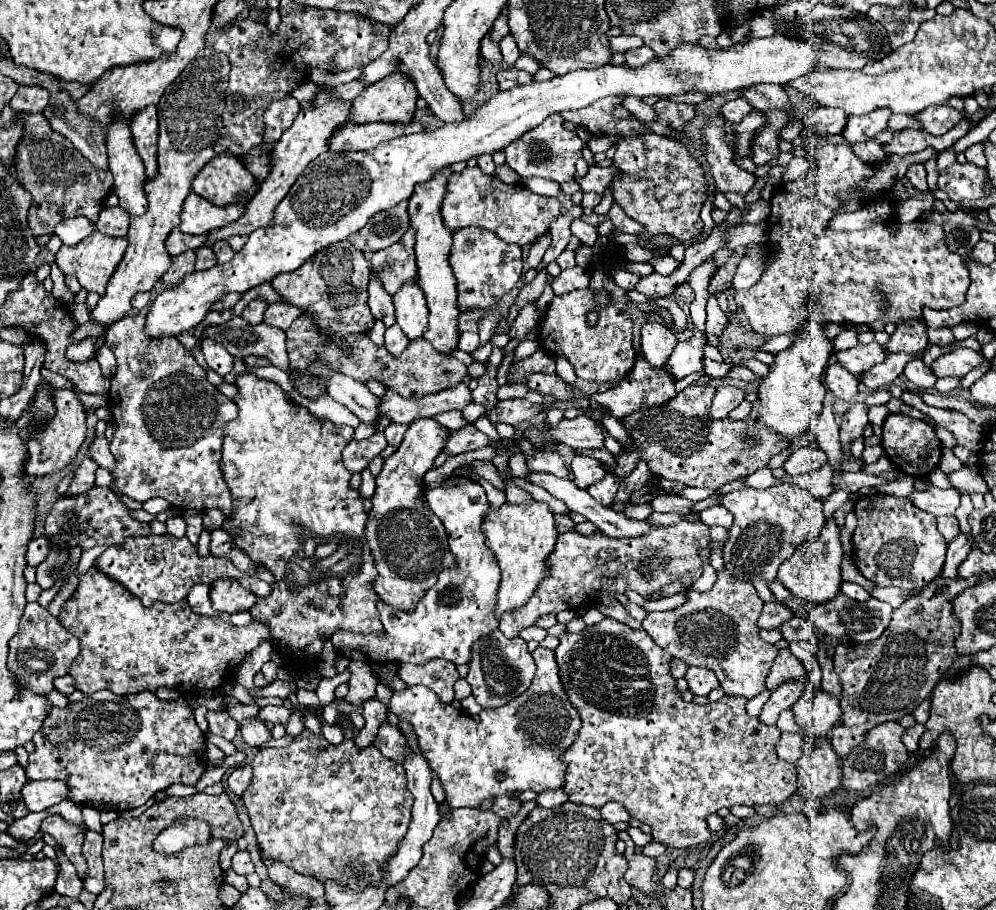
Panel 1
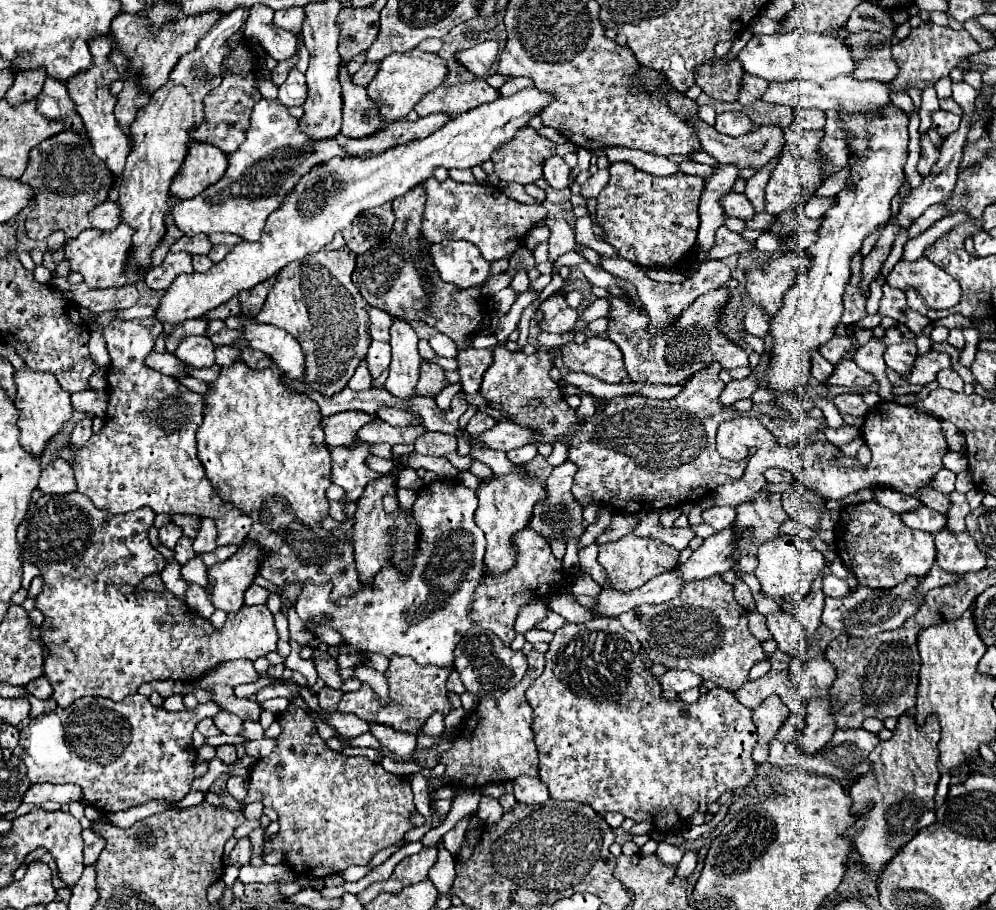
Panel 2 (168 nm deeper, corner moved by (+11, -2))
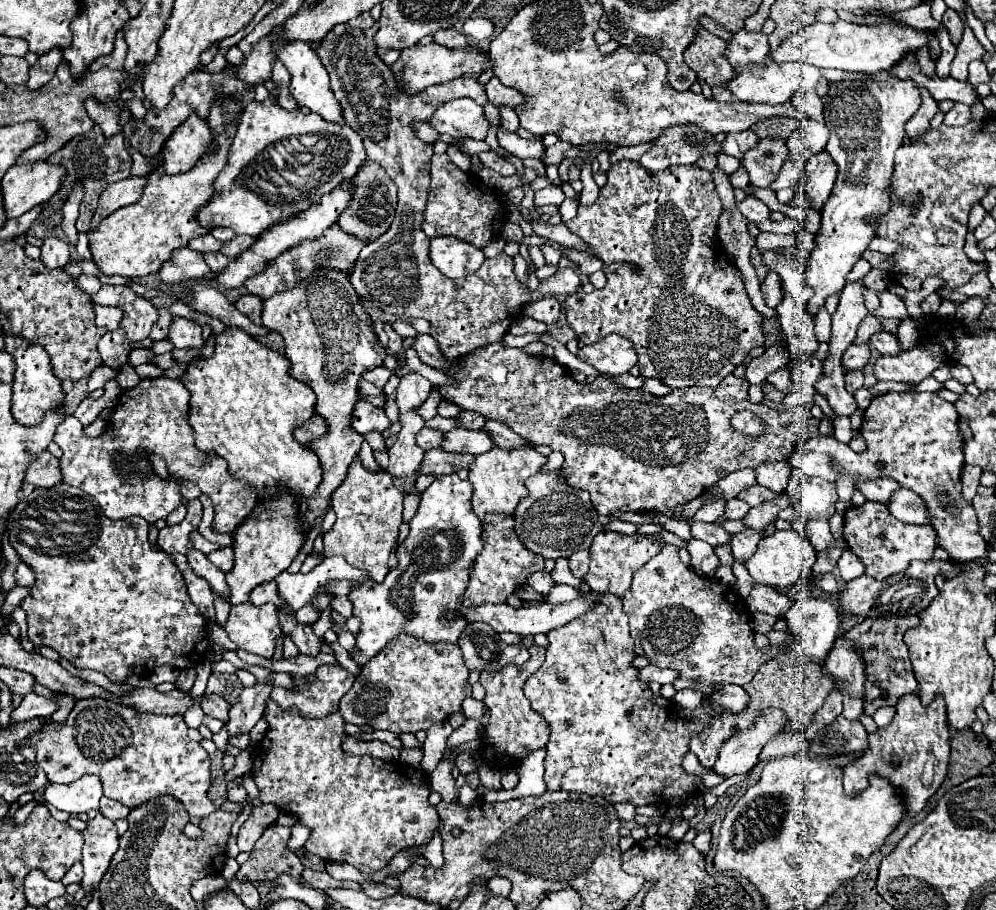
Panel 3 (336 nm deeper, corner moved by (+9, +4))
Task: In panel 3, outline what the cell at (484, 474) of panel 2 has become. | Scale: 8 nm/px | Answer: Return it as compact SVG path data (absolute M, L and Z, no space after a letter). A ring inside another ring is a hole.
M434 448L424 454L424 460L420 464L420 474L432 474L432 476L452 474L456 470L468 468L472 460L474 460L472 454L446 454L444 450Z

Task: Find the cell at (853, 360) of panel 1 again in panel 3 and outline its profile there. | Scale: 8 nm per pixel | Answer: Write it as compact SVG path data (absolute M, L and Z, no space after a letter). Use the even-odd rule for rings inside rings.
M820 308L818 314L814 316L814 334L818 342L830 340L830 322L832 322L832 316L826 312L826 308Z

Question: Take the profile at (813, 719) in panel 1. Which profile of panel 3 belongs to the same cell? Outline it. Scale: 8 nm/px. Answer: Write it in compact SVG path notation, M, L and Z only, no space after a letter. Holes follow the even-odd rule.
M818 596L794 602L786 614L786 622L806 656L826 658L830 654L840 624L838 608L830 598Z

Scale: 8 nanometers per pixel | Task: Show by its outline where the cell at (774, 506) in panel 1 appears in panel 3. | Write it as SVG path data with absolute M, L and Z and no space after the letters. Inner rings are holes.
M754 484L754 486L746 488L744 492L740 492L738 498L744 500L744 502L748 502L748 504L760 504L760 502L766 502L766 500L770 500L770 498L776 498L776 492L766 490L766 488L760 486L760 484Z

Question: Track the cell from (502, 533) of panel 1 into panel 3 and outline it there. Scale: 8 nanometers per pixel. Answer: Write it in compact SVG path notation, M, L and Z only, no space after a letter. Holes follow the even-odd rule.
M522 446L522 448L514 448L514 450L500 450L500 448L492 448L490 454L478 454L474 458L474 462L470 464L470 482L474 484L474 496L472 496L472 506L476 516L482 520L484 514L490 512L504 512L504 514L512 514L514 506L518 506L518 502L526 496L526 486L524 480L528 480L530 476L534 476L536 472L540 472L540 468L546 464L546 456L538 454L534 450L534 446Z

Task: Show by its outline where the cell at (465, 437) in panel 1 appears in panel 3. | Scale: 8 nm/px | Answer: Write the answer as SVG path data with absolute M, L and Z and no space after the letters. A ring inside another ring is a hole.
M422 428L422 430L416 434L416 444L418 444L422 450L440 448L440 444L442 444L442 432L432 430L432 428Z

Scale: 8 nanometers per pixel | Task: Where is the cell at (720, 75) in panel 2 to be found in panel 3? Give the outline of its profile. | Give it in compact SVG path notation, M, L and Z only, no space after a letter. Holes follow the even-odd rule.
M698 28L692 44L684 52L684 62L710 86L724 86L734 74L734 68L726 62L724 48L726 42L722 38Z

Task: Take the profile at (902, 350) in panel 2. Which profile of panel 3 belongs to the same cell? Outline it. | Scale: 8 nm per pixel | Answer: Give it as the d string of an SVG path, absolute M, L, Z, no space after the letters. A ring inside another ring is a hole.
M876 332L870 336L870 342L872 346L880 352L880 354L898 354L900 352L900 346L896 342L896 338L892 334L886 334L886 332Z

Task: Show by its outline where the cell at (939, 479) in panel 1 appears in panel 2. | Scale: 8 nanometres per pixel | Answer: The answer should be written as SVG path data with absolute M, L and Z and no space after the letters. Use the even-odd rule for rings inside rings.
M950 492L950 506L948 506L948 524L946 528L954 534L962 534L964 528L964 516L970 512L970 506L966 502L966 496L960 492Z

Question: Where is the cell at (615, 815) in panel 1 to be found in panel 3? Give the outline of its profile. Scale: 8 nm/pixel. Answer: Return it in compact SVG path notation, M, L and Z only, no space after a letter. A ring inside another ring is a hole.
M616 804L614 808L618 812L618 818L624 822L632 822L636 816L636 806L632 806L632 804Z

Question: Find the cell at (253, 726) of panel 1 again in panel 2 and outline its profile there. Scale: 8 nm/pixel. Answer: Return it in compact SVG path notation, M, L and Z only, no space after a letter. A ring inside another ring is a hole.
M218 712L218 714L214 716L214 722L216 722L216 726L220 726L220 730L222 730L224 734L242 734L242 732L244 732L242 720L240 720L238 716L228 714L228 712Z

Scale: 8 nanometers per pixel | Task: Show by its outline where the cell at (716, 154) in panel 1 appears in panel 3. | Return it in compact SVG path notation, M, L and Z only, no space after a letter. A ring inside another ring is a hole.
M746 198L738 204L738 210L748 218L748 222L764 222L770 218L770 208L758 198Z

